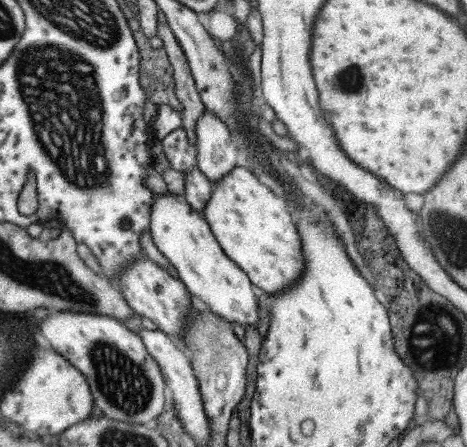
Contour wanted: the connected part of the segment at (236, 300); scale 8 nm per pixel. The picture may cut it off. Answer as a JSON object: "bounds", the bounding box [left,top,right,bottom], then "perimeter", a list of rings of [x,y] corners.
{"bounds":[150,193,259,328],"perimeter":[[[166,193],[166,196],[156,195],[154,206],[150,213],[151,229],[150,235],[156,248],[166,257],[172,266],[178,271],[179,277],[184,282],[189,293],[201,298],[212,310],[212,313],[225,318],[230,324],[240,322],[245,328],[248,325],[258,327],[259,310],[258,299],[252,291],[252,283],[249,276],[222,250],[218,241],[211,232],[209,224],[202,214],[192,210],[187,202],[174,193]]]}

